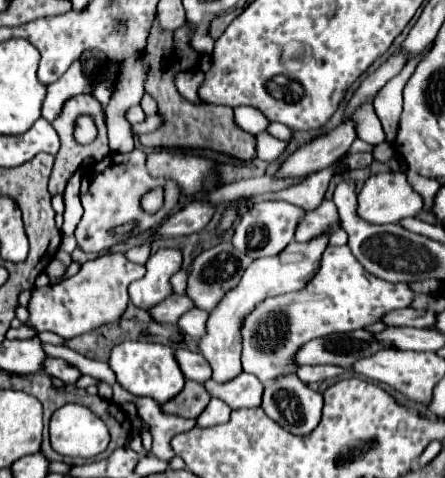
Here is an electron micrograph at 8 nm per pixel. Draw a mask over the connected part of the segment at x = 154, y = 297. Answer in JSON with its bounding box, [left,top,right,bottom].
[129,247,183,309]

